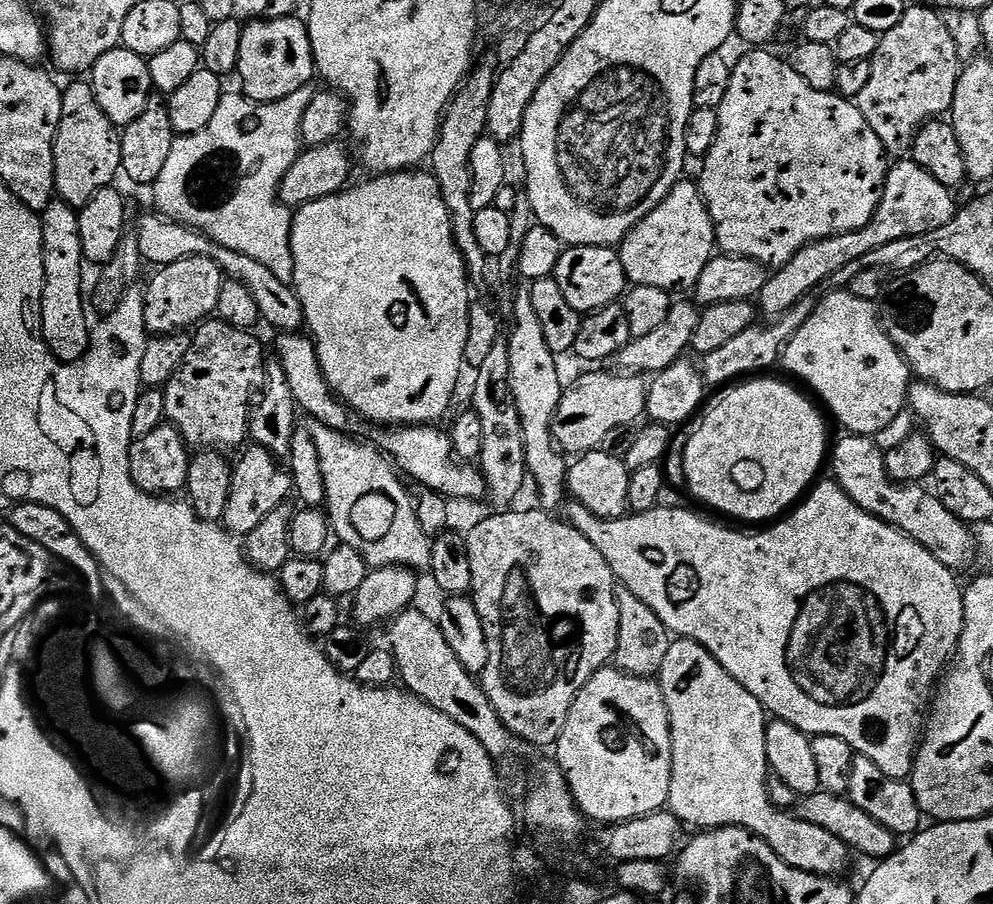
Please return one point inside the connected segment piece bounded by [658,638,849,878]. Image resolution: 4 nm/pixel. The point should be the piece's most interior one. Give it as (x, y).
(719, 776)

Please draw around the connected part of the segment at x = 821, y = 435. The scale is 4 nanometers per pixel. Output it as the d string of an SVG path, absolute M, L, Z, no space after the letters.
M758 378L749 379L748 381L752 380L749 382L749 384L740 384L737 386L737 388L730 389L729 392L726 393L725 396L722 397L721 400L718 401L717 404L714 405L713 408L709 410L708 413L706 413L707 411L703 413L703 416L705 415L704 421L702 421L700 425L698 423L695 425L692 437L690 438L690 442L686 446L686 454L684 455L684 479L686 481L687 491L689 490L692 491L693 494L696 495L697 498L700 499L702 503L709 504L710 507L717 508L718 511L725 512L726 515L733 516L733 518L736 520L768 520L764 522L772 522L775 521L777 517L779 517L781 514L787 513L789 509L791 509L793 505L795 505L797 501L799 501L801 497L803 497L805 493L809 491L810 485L813 483L813 481L817 479L816 471L819 470L820 463L822 463L823 460L825 463L826 453L829 451L830 448L830 439L828 440L828 432L826 429L824 429L824 420L822 417L820 417L821 409L819 407L817 407L818 409L816 409L815 406L812 405L811 402L808 401L807 398L804 397L803 394L800 393L798 389L791 388L790 385L783 384L783 382L780 380L754 380L754 379Z

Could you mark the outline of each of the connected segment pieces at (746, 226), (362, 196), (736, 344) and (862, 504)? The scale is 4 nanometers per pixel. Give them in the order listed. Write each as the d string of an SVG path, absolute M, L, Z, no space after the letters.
M752 50L749 56L744 56L740 61L732 64L732 77L730 78L730 90L726 90L726 98L722 98L720 107L716 109L716 117L718 118L718 134L714 146L710 146L707 156L703 157L702 164L704 169L700 172L700 180L698 179L698 187L700 195L704 197L704 204L708 208L708 213L712 219L712 225L716 227L716 243L725 253L733 256L745 256L748 260L757 260L759 264L767 266L769 269L775 270L781 268L786 262L790 262L790 258L794 258L794 254L798 254L798 250L802 250L808 244L812 244L816 240L828 240L832 236L841 236L847 232L857 232L860 228L865 228L872 216L876 212L876 207L880 201L880 190L884 186L884 180L888 176L890 160L887 160L886 149L884 144L878 138L878 134L874 134L874 130L870 130L870 126L866 126L866 118L862 118L862 114L857 110L855 103L851 99L845 98L835 91L819 92L810 86L806 86L806 82L802 82L802 78L798 78L798 74L794 74L794 70L789 66L787 59L771 56L768 50Z
M405 170L376 174L365 184L353 183L333 196L310 202L295 209L292 217L292 258L294 260L294 287L296 297L304 311L304 322L316 346L316 357L324 381L343 403L352 409L357 417L365 416L372 424L380 426L428 426L440 422L452 404L456 383L460 380L460 368L465 367L464 351L468 336L468 284L464 281L466 265L463 256L456 249L452 237L450 218L446 214L446 202L440 193L435 176L424 170Z
M804 297L798 303L791 307L784 316L779 317L776 321L762 330L753 326L747 328L741 334L738 334L733 341L726 342L721 349L711 351L710 354L704 356L700 362L701 375L704 377L705 383L722 384L736 376L742 374L754 374L756 370L764 370L772 365L777 365L785 345L805 325L806 320L815 308L815 301L811 297Z
M844 434L837 444L835 441L831 445L830 464L831 460L831 475L859 508L900 529L912 540L917 540L947 568L960 570L963 564L974 560L974 536L969 525L950 514L938 498L928 493L927 487L889 480L888 471L884 468L884 452L876 447L873 437Z

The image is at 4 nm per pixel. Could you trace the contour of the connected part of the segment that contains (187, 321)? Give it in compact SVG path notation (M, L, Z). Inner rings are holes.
M208 256L182 258L173 264L165 264L160 272L143 289L144 326L152 334L171 334L192 330L209 319L218 306L218 294L225 282L220 267Z

